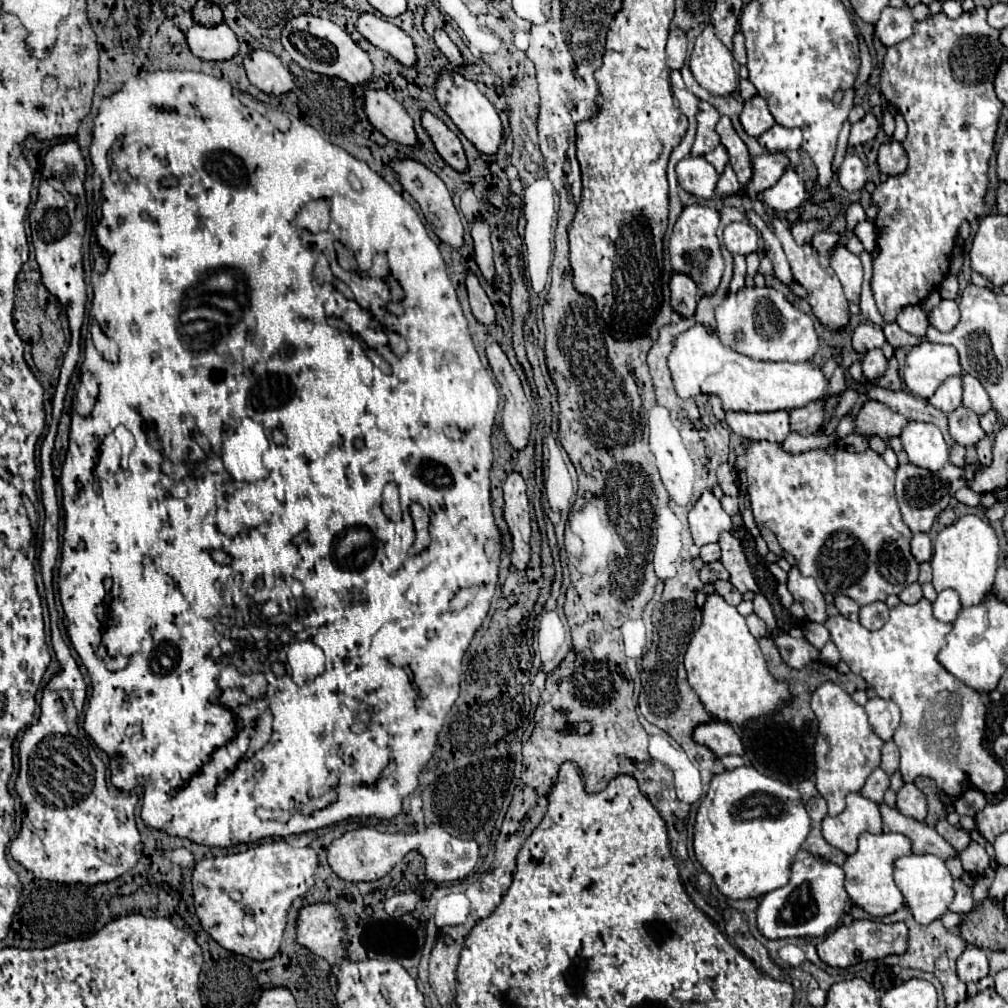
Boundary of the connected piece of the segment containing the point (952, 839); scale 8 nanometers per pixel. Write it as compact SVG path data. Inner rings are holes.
M941 819L935 826L936 831L941 835L947 842L949 842L958 853L970 843L970 835L964 832L962 829L953 827L947 822L946 819Z

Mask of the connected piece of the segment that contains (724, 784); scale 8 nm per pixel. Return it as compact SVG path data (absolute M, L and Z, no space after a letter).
M739 767L723 771L711 779L709 793L699 805L695 821L695 857L705 871L713 877L717 889L731 899L761 897L773 889L783 887L789 881L791 865L797 851L811 831L811 819L805 811L801 795L791 785L779 783L777 779L765 777L755 767Z

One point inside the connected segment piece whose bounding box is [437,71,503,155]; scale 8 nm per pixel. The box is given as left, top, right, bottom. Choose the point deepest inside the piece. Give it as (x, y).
(470, 110)

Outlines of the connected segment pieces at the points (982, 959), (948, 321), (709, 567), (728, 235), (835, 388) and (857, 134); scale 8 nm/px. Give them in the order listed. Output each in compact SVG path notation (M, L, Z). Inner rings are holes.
M967 947L965 953L957 959L957 973L963 983L977 983L979 979L987 977L989 963L985 951L979 947Z
M941 299L941 303L931 311L931 323L939 331L951 331L959 323L959 307L951 299Z
M715 561L715 563L707 563L707 565L701 569L699 577L701 577L703 583L715 583L715 581L719 581L719 579L729 579L729 573L727 573L727 569L723 567L721 561Z
M731 223L731 225L727 225L725 233L723 233L723 241L725 241L725 247L733 255L735 253L749 255L749 253L755 253L757 247L759 247L757 229L753 229L749 223Z
M837 367L833 377L831 377L831 393L839 393L843 391L847 385L845 385L845 379L847 379L847 373L843 367Z
M871 113L865 115L861 121L853 123L853 127L851 127L851 135L849 135L849 147L861 145L861 143L873 139L873 137L877 135L877 127L879 127L879 123L877 123L875 115L871 115Z

